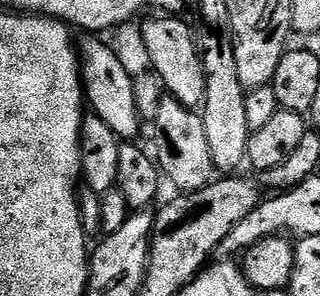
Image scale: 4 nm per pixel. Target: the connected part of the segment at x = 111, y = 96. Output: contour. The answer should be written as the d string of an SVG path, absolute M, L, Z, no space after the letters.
M84 36L79 39L78 53L82 63L82 81L84 84L84 94L87 105L90 107L91 113L95 117L100 118L106 124L110 124L110 128L115 132L117 138L121 140L136 140L140 134L140 125L142 119L138 108L134 104L134 84L132 83L132 74L130 70L124 67L124 62L103 42L100 36Z

